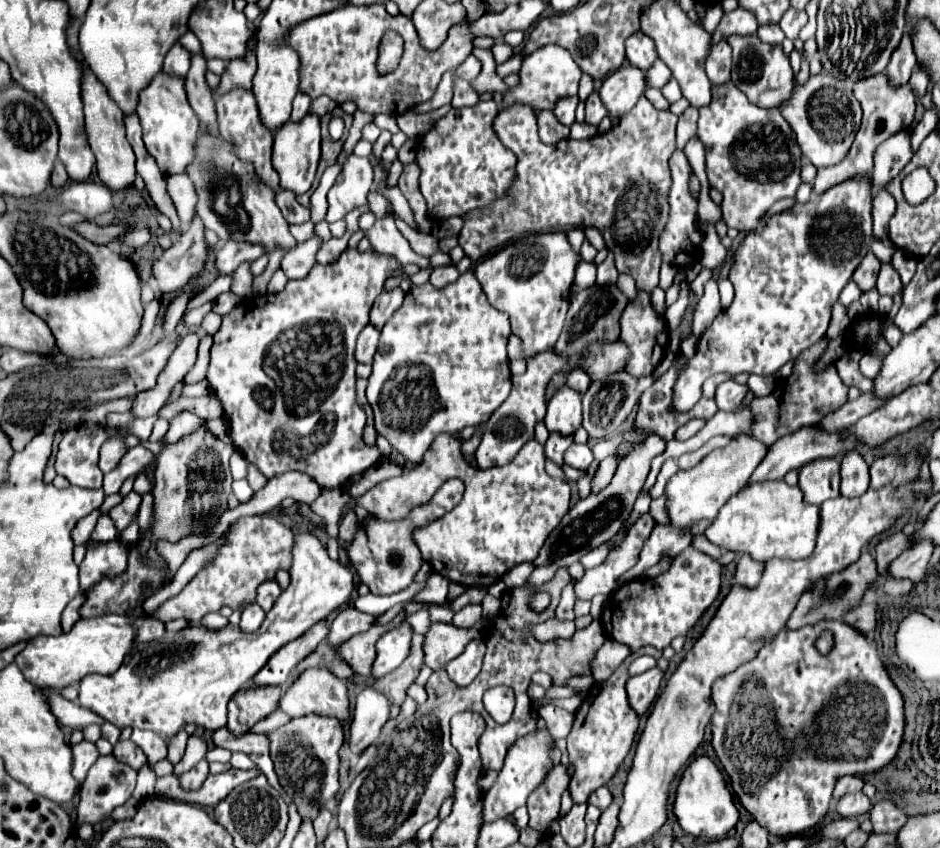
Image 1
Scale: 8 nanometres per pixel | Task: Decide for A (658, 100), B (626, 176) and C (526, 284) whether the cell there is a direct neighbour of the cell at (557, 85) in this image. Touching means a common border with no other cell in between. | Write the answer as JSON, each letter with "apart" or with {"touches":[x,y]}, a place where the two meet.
{"A":"apart","B":{"touches":[521,104]},"C":"apart"}

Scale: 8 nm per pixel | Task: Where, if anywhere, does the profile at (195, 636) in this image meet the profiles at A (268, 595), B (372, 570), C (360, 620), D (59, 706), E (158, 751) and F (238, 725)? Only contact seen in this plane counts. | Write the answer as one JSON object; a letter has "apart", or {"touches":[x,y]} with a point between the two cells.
{"A":{"touches":[275,602]},"B":{"touches":[353,571]},"C":{"touches":[337,611]},"D":{"touches":[90,710]},"E":{"touches":[151,731]},"F":{"touches":[229,700]}}

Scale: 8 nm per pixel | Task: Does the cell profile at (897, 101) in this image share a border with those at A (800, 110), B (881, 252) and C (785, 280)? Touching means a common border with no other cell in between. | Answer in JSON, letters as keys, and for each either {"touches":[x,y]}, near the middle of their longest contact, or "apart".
{"A":{"touches":[855,134]},"B":"apart","C":{"touches":[840,183]}}

